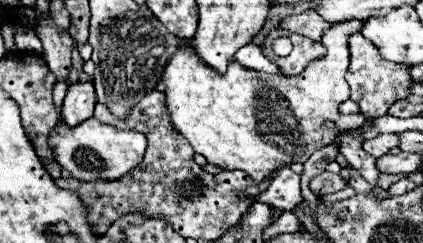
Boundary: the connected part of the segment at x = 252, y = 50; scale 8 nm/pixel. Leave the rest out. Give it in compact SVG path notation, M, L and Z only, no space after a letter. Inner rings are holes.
M249 42L247 46L243 46L237 54L235 60L251 70L261 70L261 72L269 72L269 74L283 74L279 68L275 68L275 64L261 52L261 48L255 42Z

